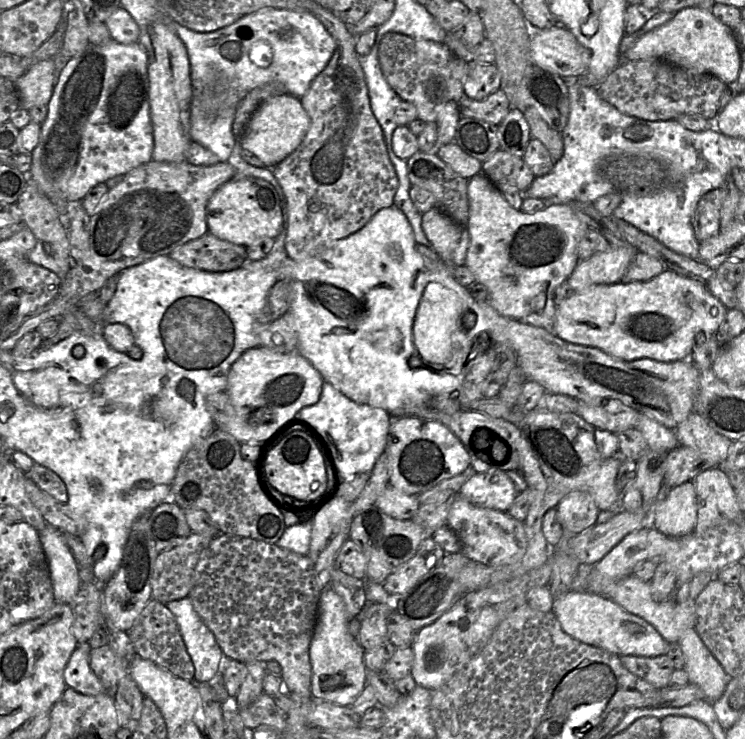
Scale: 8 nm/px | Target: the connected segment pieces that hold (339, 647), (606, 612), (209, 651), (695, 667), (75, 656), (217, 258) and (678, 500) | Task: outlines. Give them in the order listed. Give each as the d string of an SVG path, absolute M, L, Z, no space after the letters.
M327 586L319 600L318 616L310 649L312 666L312 697L341 707L351 707L367 685L365 650L348 628L342 598Z
M570 591L554 599L553 610L562 629L571 637L617 656L658 656L666 654L670 643L647 621L603 595L588 591Z
M189 597L168 602L165 606L173 614L194 664L195 683L199 687L211 685L212 688L228 658L223 654L212 631L194 610Z
M694 628L687 630L678 640L685 659L684 669L689 683L699 686L705 700L719 699L727 686L729 676L712 655Z
M79 645L73 652L64 670L64 680L67 687L81 694L105 694L104 686L91 669L89 647Z
M209 232L175 248L169 257L180 265L205 272L225 272L246 260L243 246L221 240Z
M693 481L686 482L667 492L650 514L650 525L670 537L694 532L697 523L698 501Z

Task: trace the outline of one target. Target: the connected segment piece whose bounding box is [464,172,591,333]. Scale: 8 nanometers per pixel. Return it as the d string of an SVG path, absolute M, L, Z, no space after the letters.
M482 172L467 179L469 215L465 230L470 237L465 266L474 274L477 282L488 289L493 308L502 316L543 328L554 333L556 288L567 281L579 264L578 245L590 230L589 216L573 208L569 202L547 206L536 213L514 209L501 192Z

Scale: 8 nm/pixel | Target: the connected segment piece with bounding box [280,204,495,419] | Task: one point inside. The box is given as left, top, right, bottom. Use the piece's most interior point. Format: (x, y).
(353, 303)

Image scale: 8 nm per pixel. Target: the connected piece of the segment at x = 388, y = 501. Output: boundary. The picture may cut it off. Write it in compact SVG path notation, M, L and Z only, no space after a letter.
M388 486L377 499L375 506L391 518L407 521L413 519L420 504L416 496Z

